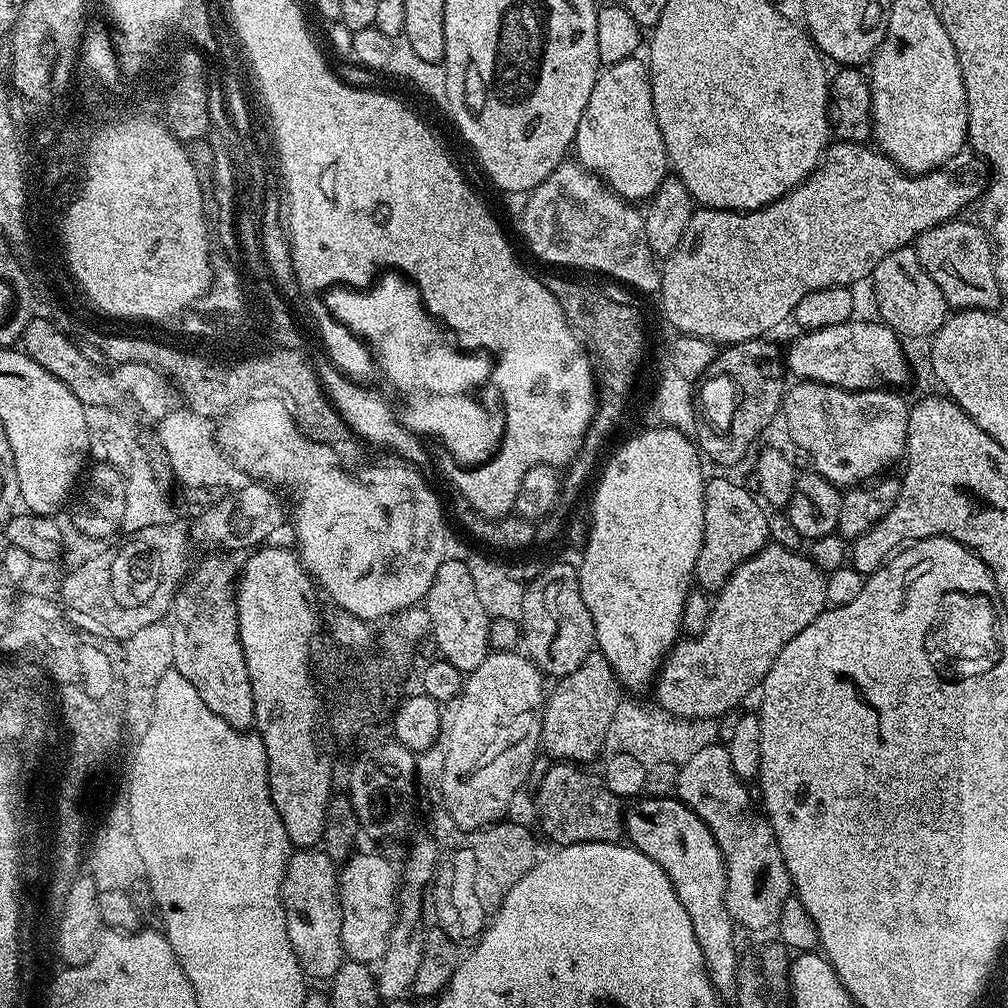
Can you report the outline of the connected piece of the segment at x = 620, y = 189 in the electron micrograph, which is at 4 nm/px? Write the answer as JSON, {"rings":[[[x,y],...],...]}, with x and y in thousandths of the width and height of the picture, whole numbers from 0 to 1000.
{"rings":[[[638,59],[602,64],[591,76],[585,101],[581,101],[577,121],[573,121],[569,155],[582,171],[594,175],[607,189],[624,200],[642,199],[665,174],[663,150],[649,113],[647,76]]]}

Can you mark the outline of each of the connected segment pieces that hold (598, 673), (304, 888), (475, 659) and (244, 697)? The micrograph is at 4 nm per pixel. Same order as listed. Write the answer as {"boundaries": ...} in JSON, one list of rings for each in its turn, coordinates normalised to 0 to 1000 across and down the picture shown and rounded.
{"boundaries":[[[[588,645],[569,669],[555,672],[551,679],[552,684],[543,688],[540,699],[536,725],[539,745],[552,756],[582,759],[582,754],[600,745],[601,724],[605,724],[609,704],[613,704],[617,693],[616,677],[599,650]]],[[[299,841],[291,844],[286,851],[286,860],[282,863],[282,874],[278,884],[280,899],[284,907],[284,923],[288,938],[296,950],[303,969],[328,973],[329,967],[336,962],[343,949],[339,938],[339,903],[337,902],[337,875],[334,854],[328,853],[320,843]]],[[[445,554],[435,562],[435,569],[431,569],[431,577],[423,592],[423,606],[427,632],[433,638],[436,650],[446,657],[454,666],[466,668],[485,649],[484,617],[486,612],[478,605],[478,597],[474,597],[474,589],[470,585],[470,575],[459,555]]],[[[202,550],[191,559],[171,599],[167,647],[172,664],[196,685],[212,708],[238,725],[251,721],[252,694],[234,613],[236,560],[226,550]]]]}

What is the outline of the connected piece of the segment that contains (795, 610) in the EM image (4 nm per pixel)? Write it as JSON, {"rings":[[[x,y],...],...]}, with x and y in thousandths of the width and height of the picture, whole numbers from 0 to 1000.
{"rings":[[[767,538],[759,542],[750,552],[745,552],[743,556],[736,558],[736,562],[732,562],[724,574],[718,578],[718,582],[713,584],[706,601],[704,617],[700,617],[700,625],[684,630],[682,633],[668,639],[666,647],[660,651],[659,658],[655,660],[655,665],[651,668],[649,676],[651,694],[655,697],[653,699],[654,705],[664,710],[673,710],[676,714],[710,714],[726,703],[733,703],[735,701],[734,697],[746,686],[749,688],[757,680],[760,669],[768,657],[768,653],[772,653],[772,649],[780,641],[780,637],[784,637],[784,633],[788,633],[788,629],[796,629],[796,625],[800,625],[800,621],[804,621],[804,617],[808,617],[808,613],[812,613],[813,608],[817,606],[819,602],[818,574],[818,568],[814,567],[808,557],[799,551],[797,547],[786,547]]]}

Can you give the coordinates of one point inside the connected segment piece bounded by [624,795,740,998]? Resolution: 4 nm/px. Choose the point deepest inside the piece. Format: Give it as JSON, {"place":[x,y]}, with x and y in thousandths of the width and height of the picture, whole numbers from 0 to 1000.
{"place":[663,825]}

